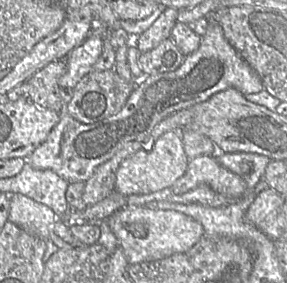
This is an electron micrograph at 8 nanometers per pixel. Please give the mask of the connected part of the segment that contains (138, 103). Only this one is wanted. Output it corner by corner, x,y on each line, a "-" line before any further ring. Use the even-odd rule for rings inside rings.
209,20
208,31
199,48
187,55
176,70
145,75
138,80
117,114
93,124
84,124
72,118
63,106
58,123
28,157
30,164
36,169
52,170
69,183
85,182
100,164
112,158
127,143
143,140
169,115
204,102
229,87
236,88
243,95
263,91
264,85
258,74
226,40
222,27
215,20

